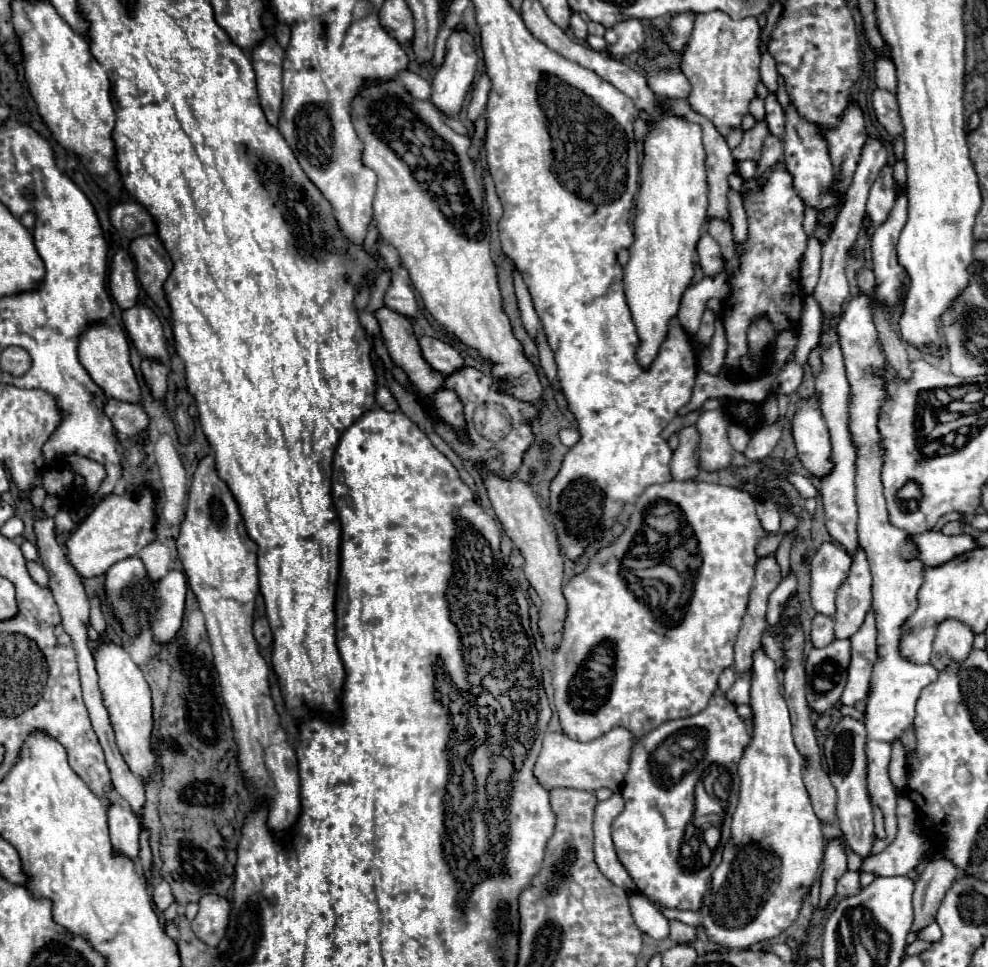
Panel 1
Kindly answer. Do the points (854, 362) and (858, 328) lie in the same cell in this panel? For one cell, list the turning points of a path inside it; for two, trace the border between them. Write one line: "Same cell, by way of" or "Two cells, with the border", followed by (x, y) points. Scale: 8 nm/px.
Same cell, by way of (865, 346)

